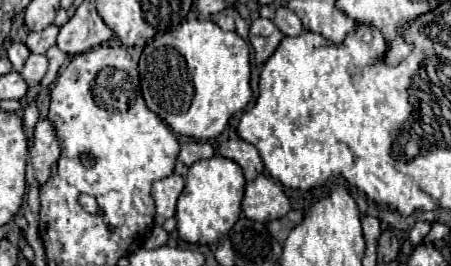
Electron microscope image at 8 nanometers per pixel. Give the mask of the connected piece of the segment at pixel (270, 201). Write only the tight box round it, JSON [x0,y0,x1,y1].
[242,173,290,223]

